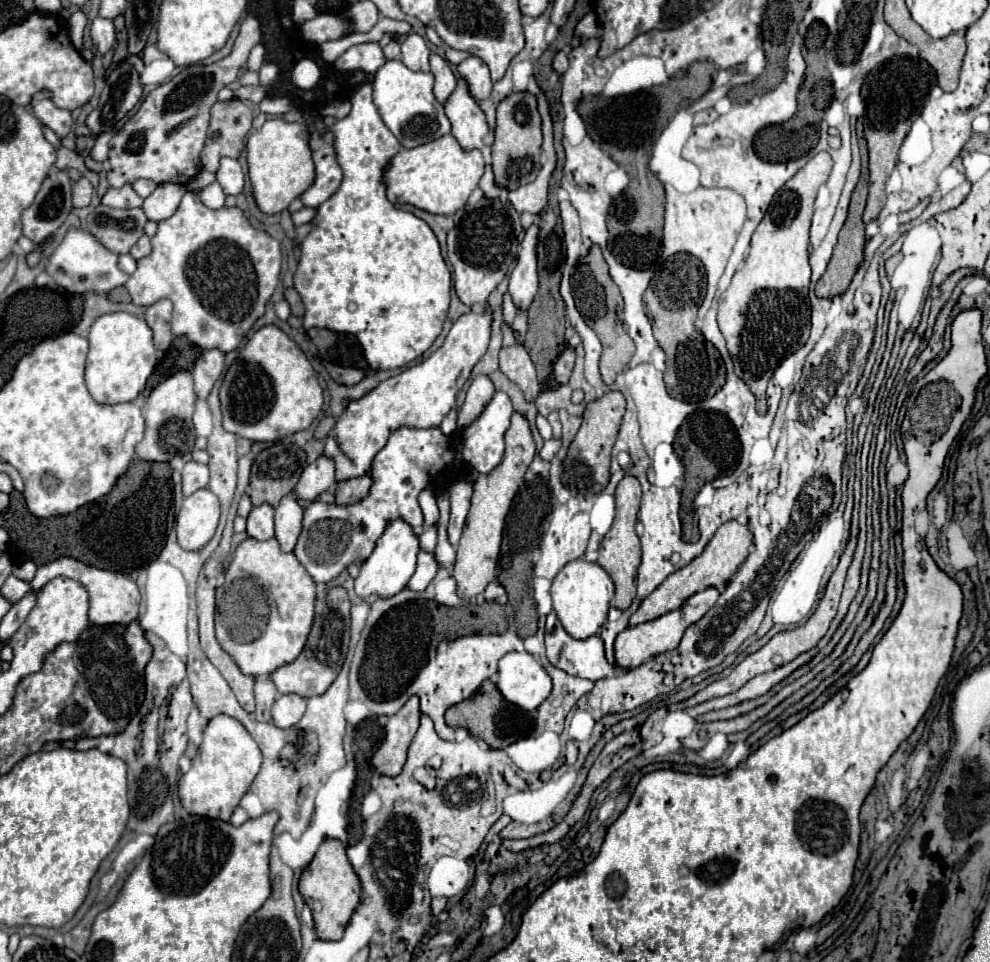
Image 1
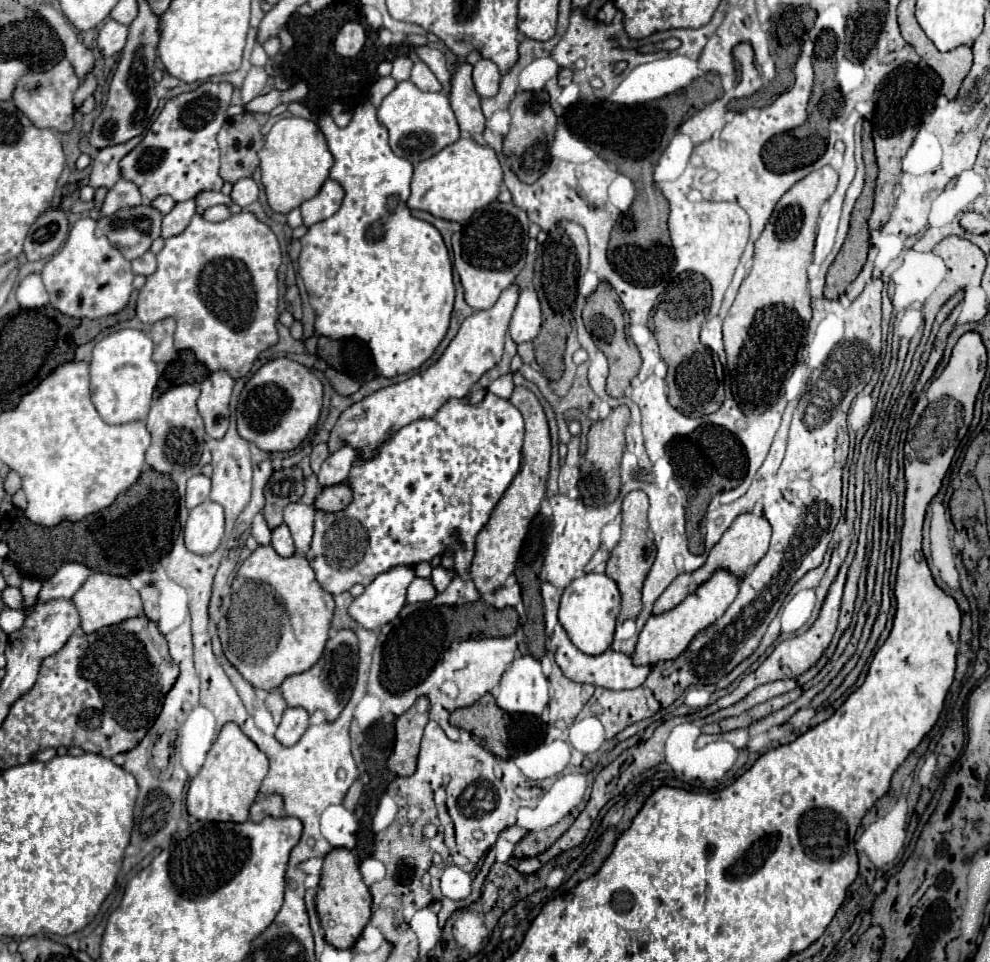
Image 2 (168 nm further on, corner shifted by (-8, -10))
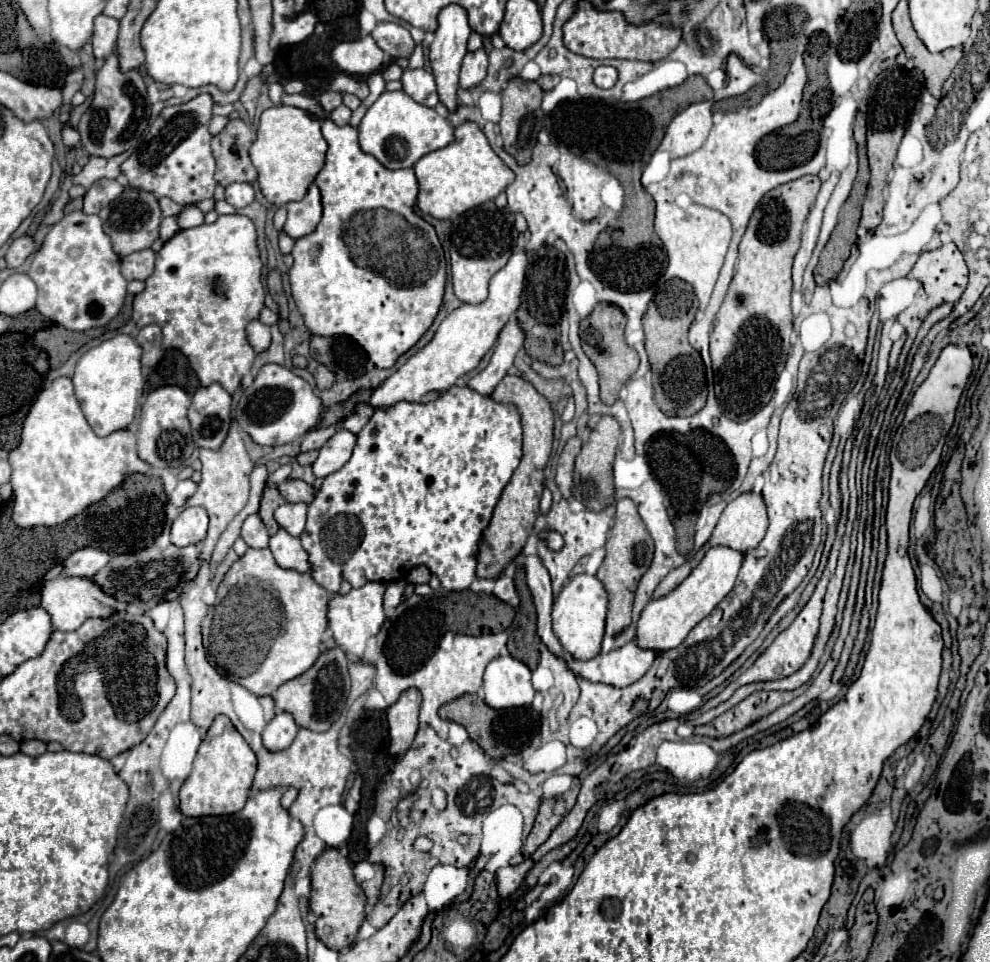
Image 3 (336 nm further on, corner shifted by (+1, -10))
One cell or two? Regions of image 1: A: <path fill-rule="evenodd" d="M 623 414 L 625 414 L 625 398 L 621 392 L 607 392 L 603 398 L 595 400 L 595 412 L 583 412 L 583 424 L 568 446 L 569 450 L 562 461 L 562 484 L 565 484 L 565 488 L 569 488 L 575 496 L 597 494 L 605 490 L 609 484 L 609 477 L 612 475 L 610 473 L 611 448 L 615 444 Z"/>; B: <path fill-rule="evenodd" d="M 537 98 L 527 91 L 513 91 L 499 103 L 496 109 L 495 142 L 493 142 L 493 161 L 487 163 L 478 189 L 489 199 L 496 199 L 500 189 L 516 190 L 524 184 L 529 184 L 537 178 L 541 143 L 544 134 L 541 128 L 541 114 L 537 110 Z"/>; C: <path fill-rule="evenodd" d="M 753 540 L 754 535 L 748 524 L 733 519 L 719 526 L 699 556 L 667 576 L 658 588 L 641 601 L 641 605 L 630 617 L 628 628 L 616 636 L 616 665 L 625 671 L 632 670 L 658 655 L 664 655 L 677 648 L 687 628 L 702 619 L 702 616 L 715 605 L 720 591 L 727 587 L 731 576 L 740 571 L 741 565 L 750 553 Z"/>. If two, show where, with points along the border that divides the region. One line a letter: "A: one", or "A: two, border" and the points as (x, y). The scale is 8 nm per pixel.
A: one
B: two, border (490, 163), (494, 182), (500, 188)
C: two, border (720, 590), (714, 586), (704, 587), (691, 594), (675, 609), (630, 625)

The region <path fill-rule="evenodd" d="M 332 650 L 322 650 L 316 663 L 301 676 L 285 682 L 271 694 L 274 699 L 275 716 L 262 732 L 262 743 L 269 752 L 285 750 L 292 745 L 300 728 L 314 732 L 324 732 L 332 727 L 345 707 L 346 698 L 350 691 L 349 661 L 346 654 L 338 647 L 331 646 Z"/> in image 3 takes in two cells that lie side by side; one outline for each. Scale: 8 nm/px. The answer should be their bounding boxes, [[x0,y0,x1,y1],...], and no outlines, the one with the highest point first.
[[271,646,350,732],[262,712,300,752]]

